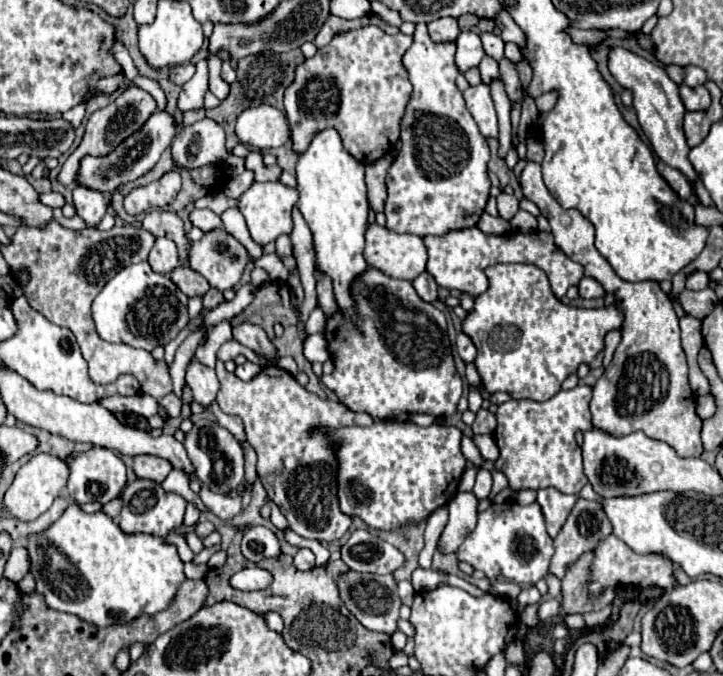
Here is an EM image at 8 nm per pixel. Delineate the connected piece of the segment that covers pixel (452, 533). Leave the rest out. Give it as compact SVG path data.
M459 492L449 504L449 522L441 534L441 546L445 552L455 552L465 536L475 528L477 524L477 506L479 500L473 496L473 492Z

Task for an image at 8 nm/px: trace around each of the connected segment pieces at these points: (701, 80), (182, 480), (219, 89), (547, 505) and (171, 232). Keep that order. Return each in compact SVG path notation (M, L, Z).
M687 66L685 68L685 84L687 86L699 86L699 84L705 84L707 82L707 74L701 70L701 68L697 68L697 66Z
M173 468L169 472L169 476L161 482L161 488L165 488L167 492L181 494L185 500L193 500L199 506L199 510L205 510L205 506L201 504L201 500L197 498L197 494L191 492L191 488L189 488L189 476L187 476L187 472L181 472L179 468Z
M217 56L209 58L209 90L223 100L229 94L229 84L221 78L221 60Z
M545 488L545 490L537 492L537 504L541 506L541 512L545 516L547 534L551 538L555 538L557 532L563 528L575 502L577 502L577 496L561 494L555 488Z
M153 210L147 212L143 218L143 228L149 230L155 236L167 236L171 238L179 248L179 260L181 266L189 266L189 248L191 240L187 238L187 232L183 228L183 220L167 210Z

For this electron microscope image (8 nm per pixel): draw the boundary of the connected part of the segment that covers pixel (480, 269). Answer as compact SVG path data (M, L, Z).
M463 228L457 232L449 232L449 236L425 236L425 246L429 252L427 272L435 278L437 286L447 290L459 290L469 296L479 296L489 288L489 280L485 276L485 268L503 264L503 262L519 262L519 264L533 264L545 270L551 290L557 298L563 298L569 286L577 286L583 278L581 264L567 258L563 252L555 248L553 236L547 232L507 232L501 236L483 234L479 228Z

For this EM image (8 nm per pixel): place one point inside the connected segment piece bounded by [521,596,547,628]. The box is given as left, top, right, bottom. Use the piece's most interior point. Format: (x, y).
(529, 617)

